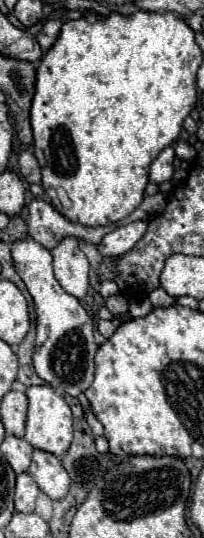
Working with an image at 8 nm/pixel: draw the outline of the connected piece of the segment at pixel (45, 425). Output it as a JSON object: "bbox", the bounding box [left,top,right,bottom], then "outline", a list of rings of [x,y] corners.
{"bbox":[25,386,73,456],"outline":[[[31,386],[27,388],[27,398],[29,398],[29,412],[27,412],[25,440],[37,450],[45,450],[55,456],[63,456],[69,450],[69,444],[73,442],[71,408],[67,406],[65,398],[57,396],[51,386]]]}

